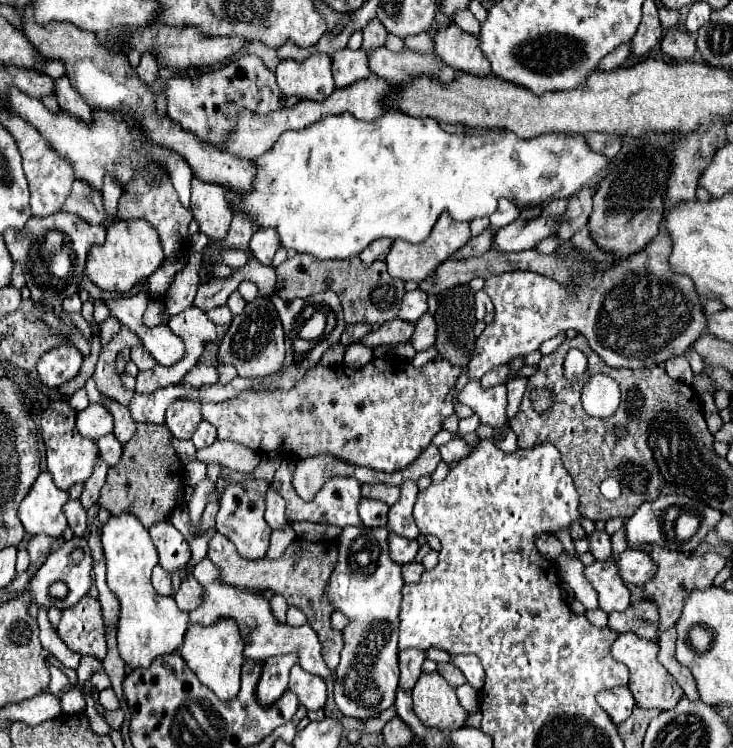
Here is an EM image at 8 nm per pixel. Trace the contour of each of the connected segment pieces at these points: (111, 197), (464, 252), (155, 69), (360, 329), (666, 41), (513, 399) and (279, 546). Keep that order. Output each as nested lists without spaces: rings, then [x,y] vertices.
[[[105,179],[105,187],[103,187],[103,205],[105,205],[105,213],[109,217],[117,215],[117,201],[121,197],[123,189],[113,181],[113,179]]]
[[[485,229],[481,235],[477,237],[471,237],[467,241],[465,247],[461,247],[455,257],[459,259],[465,259],[465,257],[477,257],[477,255],[483,255],[485,251],[489,251],[493,247],[493,237],[495,237],[495,231],[493,229]]]
[[[143,55],[141,57],[141,63],[139,63],[139,67],[135,69],[137,71],[137,75],[145,81],[145,83],[153,83],[155,79],[157,79],[157,75],[159,75],[159,63],[153,59],[153,55]]]
[[[355,323],[355,325],[347,325],[343,335],[341,335],[341,343],[343,345],[351,345],[351,343],[359,343],[367,333],[371,331],[371,325],[367,323]]]
[[[671,29],[661,41],[661,51],[673,61],[689,61],[697,53],[697,41],[685,29]]]
[[[511,379],[507,381],[507,391],[509,391],[509,399],[507,399],[507,419],[513,419],[513,415],[517,415],[521,399],[527,391],[527,379]]]
[[[285,525],[283,529],[273,529],[271,531],[271,549],[269,549],[269,559],[273,557],[273,559],[277,559],[279,555],[283,555],[285,553],[285,547],[291,543],[295,539],[295,531],[289,527],[289,525]]]

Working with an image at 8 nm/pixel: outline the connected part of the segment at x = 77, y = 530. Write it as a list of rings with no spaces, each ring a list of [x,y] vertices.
[[[69,499],[63,505],[63,513],[67,517],[67,525],[71,527],[71,531],[75,535],[79,535],[79,537],[85,535],[85,529],[87,529],[87,513],[81,507],[81,501],[79,499]]]

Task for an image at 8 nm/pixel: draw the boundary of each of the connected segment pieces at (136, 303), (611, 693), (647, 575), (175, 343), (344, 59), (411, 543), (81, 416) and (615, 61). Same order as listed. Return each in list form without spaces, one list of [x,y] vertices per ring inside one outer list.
[[[133,295],[133,297],[121,297],[121,299],[101,299],[109,311],[113,313],[113,317],[117,317],[121,323],[125,323],[131,331],[141,333],[143,323],[139,321],[139,311],[145,309],[147,305],[147,295]]]
[[[611,687],[601,691],[597,695],[597,703],[601,703],[601,707],[609,713],[615,725],[623,723],[631,715],[631,709],[635,707],[635,699],[627,687]]]
[[[627,549],[619,557],[619,575],[625,579],[625,583],[647,583],[657,573],[657,563],[643,551],[643,549]]]
[[[159,325],[149,329],[145,335],[141,335],[143,345],[149,349],[149,353],[157,359],[159,365],[175,365],[185,351],[183,341],[171,333],[167,325]]]
[[[345,47],[333,55],[333,79],[337,89],[347,87],[359,79],[367,79],[369,75],[369,61],[363,49],[351,51]]]
[[[389,533],[389,551],[393,555],[393,559],[401,565],[409,563],[415,559],[417,551],[419,551],[419,541],[417,539],[407,539],[407,537],[401,537],[397,533]]]
[[[89,403],[87,409],[77,411],[77,431],[93,441],[113,431],[113,417],[97,403]]]
[[[623,43],[621,47],[617,47],[617,49],[613,49],[609,55],[605,55],[605,59],[601,59],[601,63],[599,63],[599,69],[601,71],[611,71],[611,69],[617,69],[627,57],[629,57],[629,53],[631,53],[631,45],[627,43]]]

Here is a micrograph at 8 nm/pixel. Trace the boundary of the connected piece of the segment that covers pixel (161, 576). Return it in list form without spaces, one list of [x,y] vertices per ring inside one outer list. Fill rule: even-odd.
[[[157,565],[153,569],[153,587],[161,593],[161,595],[169,595],[171,591],[171,575],[167,571],[161,569],[161,565]]]

